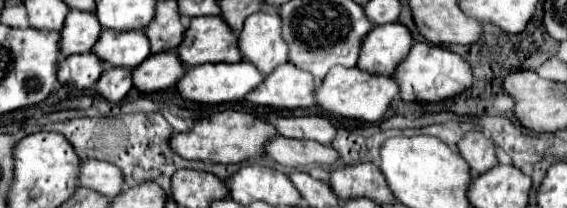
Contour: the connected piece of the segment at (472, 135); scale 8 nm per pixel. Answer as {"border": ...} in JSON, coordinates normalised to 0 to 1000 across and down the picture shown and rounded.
{"border":[[[847,630],[822,639],[808,688],[808,736],[818,755],[818,774],[829,793],[832,822],[854,832],[857,813],[868,813],[878,774],[871,745],[871,688],[857,668]]]}

